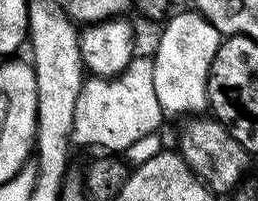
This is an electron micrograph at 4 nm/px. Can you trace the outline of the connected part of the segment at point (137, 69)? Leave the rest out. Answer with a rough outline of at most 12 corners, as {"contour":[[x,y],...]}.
{"contour":[[151,62],[93,76],[70,141],[119,154],[156,133],[165,111]]}

